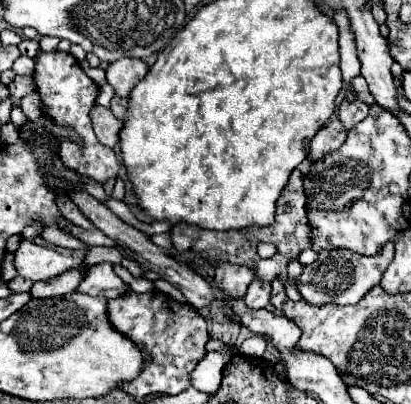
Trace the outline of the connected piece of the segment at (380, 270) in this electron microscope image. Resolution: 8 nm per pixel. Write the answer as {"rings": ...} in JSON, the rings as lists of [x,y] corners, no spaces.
{"rings":[[[393,241],[385,243],[383,249],[377,255],[361,255],[345,249],[333,249],[333,251],[321,251],[319,259],[307,267],[303,267],[303,273],[297,279],[297,289],[311,305],[355,305],[359,299],[375,285],[379,285],[381,275],[385,273],[387,265],[391,263],[393,255]]]}

